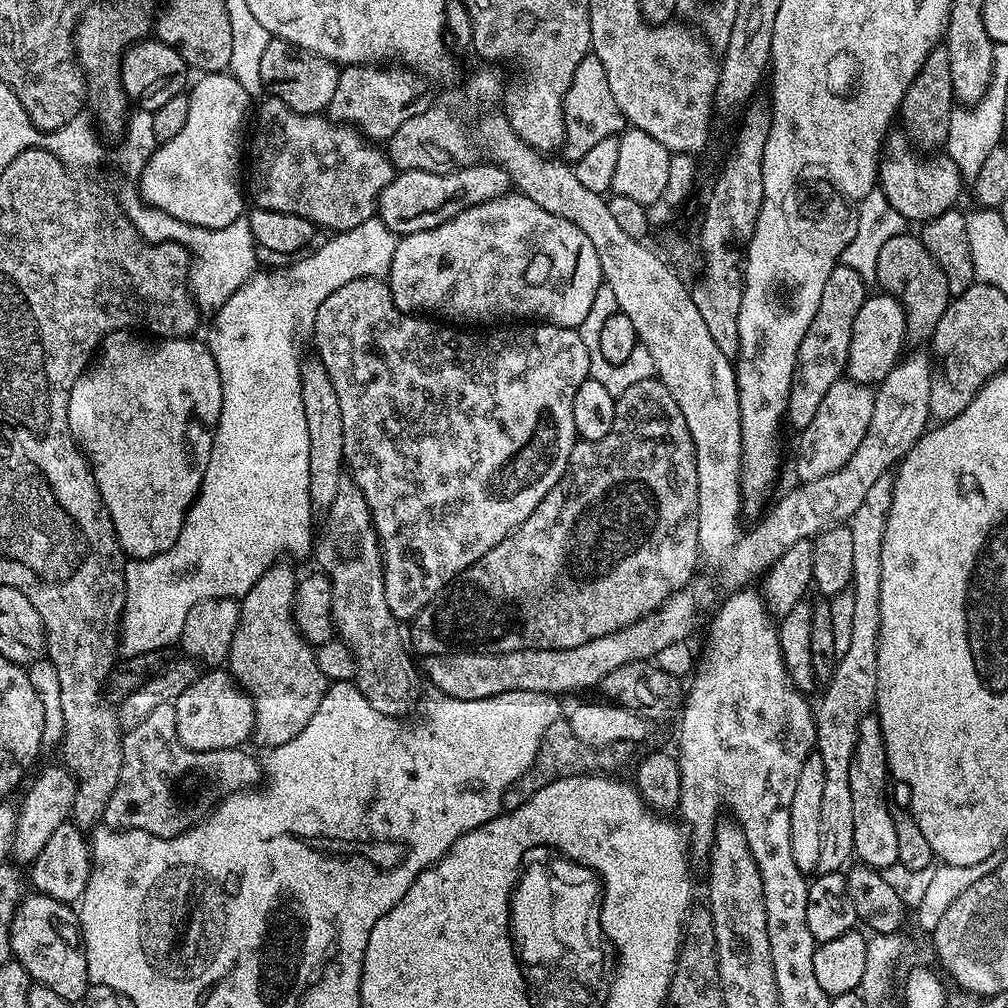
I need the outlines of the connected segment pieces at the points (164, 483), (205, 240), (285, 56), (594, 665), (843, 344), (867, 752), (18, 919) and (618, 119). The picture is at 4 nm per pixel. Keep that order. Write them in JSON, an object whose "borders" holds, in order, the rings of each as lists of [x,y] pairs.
{"borders":[[[[117,330],[104,337],[94,363],[78,377],[70,390],[68,425],[72,431],[72,437],[80,446],[80,451],[87,456],[88,463],[92,465],[92,473],[100,491],[100,499],[104,501],[106,510],[114,522],[116,541],[120,544],[120,549],[123,550],[125,557],[145,560],[170,550],[170,546],[174,546],[174,542],[178,542],[178,534],[182,534],[184,519],[190,506],[196,501],[200,483],[206,474],[206,462],[210,462],[210,450],[222,410],[222,382],[218,374],[218,366],[214,362],[214,354],[208,349],[208,345],[203,339],[165,340],[136,335],[140,334],[132,330]]],[[[143,199],[124,200],[122,207],[124,213],[132,219],[132,225],[140,231],[140,236],[151,244],[162,242],[174,242],[183,244],[192,258],[192,274],[190,283],[192,297],[196,299],[196,306],[201,313],[214,314],[234,294],[234,290],[256,275],[256,252],[258,245],[254,234],[250,230],[250,222],[247,218],[241,218],[230,222],[230,226],[221,228],[203,228],[193,224],[181,224],[173,222],[170,214],[159,212],[157,208],[149,208]]],[[[272,38],[261,60],[261,76],[265,89],[275,99],[286,102],[298,114],[320,114],[327,109],[338,86],[340,68],[332,60],[322,58],[285,40]]],[[[692,590],[675,592],[659,610],[641,620],[635,620],[630,626],[608,634],[602,638],[594,638],[590,642],[582,642],[582,646],[574,646],[566,650],[510,650],[509,652],[447,652],[445,656],[430,656],[423,662],[437,693],[477,700],[478,698],[494,698],[498,694],[506,694],[514,690],[523,692],[545,692],[551,696],[563,697],[563,692],[580,692],[583,688],[595,689],[610,674],[610,670],[618,670],[618,666],[626,666],[626,662],[635,660],[651,661],[660,650],[670,642],[687,641],[696,624],[696,596]]],[[[841,263],[830,270],[826,290],[822,290],[818,314],[814,314],[814,322],[810,322],[806,338],[802,338],[802,346],[796,359],[796,372],[792,376],[787,419],[796,430],[810,426],[810,421],[814,419],[814,414],[818,414],[818,406],[822,406],[822,398],[826,398],[830,386],[834,386],[834,382],[845,375],[854,314],[862,310],[862,302],[869,294],[869,285],[858,274],[858,270],[850,270],[850,266]]],[[[874,714],[862,718],[858,726],[858,742],[850,762],[850,798],[854,801],[854,846],[859,863],[883,870],[898,861],[898,841],[894,831],[892,808],[888,804],[890,773],[886,758],[886,742],[882,738],[880,719]]],[[[25,895],[16,907],[16,913],[12,919],[12,956],[26,969],[35,983],[46,985],[50,990],[54,990],[54,994],[62,998],[79,1002],[89,990],[90,981],[84,953],[84,938],[80,935],[80,917],[73,905],[63,904],[49,896]]],[[[589,54],[578,62],[570,90],[564,95],[563,159],[568,162],[580,160],[582,154],[587,154],[597,142],[602,142],[602,138],[619,136],[625,127],[624,115],[618,110],[618,102],[614,102],[614,94],[610,91],[610,81],[606,79],[606,69],[596,56]]]]}

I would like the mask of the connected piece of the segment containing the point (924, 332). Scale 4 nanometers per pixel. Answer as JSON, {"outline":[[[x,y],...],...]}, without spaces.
{"outline":[[[919,235],[895,236],[890,238],[890,242],[886,242],[886,246],[882,246],[882,251],[878,253],[875,283],[881,284],[884,287],[881,289],[895,296],[904,307],[907,339],[931,341],[934,330],[938,326],[938,318],[946,314],[950,297],[946,286],[946,274],[942,274],[942,266],[934,262],[930,250],[926,250]]]}

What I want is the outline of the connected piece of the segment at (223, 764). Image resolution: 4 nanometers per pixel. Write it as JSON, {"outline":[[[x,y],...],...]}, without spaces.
{"outline":[[[167,704],[166,706],[158,706],[151,714],[140,723],[139,726],[127,729],[123,733],[122,739],[122,774],[118,774],[118,786],[114,790],[114,794],[110,798],[110,802],[106,802],[106,810],[102,821],[103,827],[113,830],[125,832],[126,830],[146,830],[155,836],[162,838],[170,838],[171,836],[179,836],[182,832],[187,832],[190,828],[195,828],[201,820],[205,819],[211,813],[212,809],[225,800],[227,796],[232,796],[236,792],[242,792],[251,789],[253,786],[259,785],[262,780],[262,764],[258,759],[255,760],[250,753],[244,752],[243,747],[239,748],[223,748],[222,750],[206,750],[205,752],[195,752],[186,746],[182,746],[182,742],[178,738],[178,726],[176,725],[176,705]]]}

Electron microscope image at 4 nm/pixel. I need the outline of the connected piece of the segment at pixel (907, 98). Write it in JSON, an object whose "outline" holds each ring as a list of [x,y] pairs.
{"outline":[[[937,46],[926,58],[922,70],[918,70],[914,82],[910,82],[898,113],[899,119],[901,121],[904,119],[903,131],[921,153],[932,154],[947,145],[950,134],[950,118],[954,111],[955,100],[956,95],[952,89],[952,79],[950,78],[948,50],[947,47]]]}

